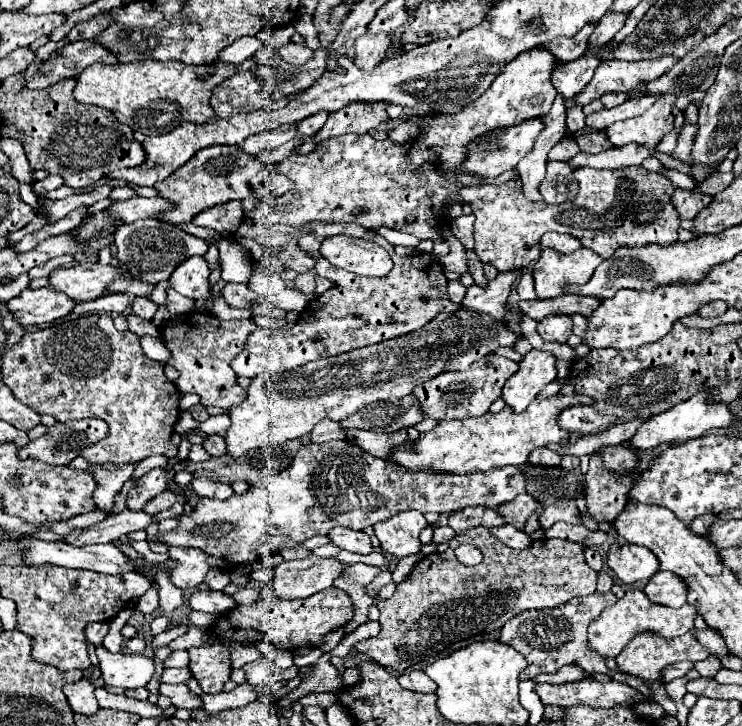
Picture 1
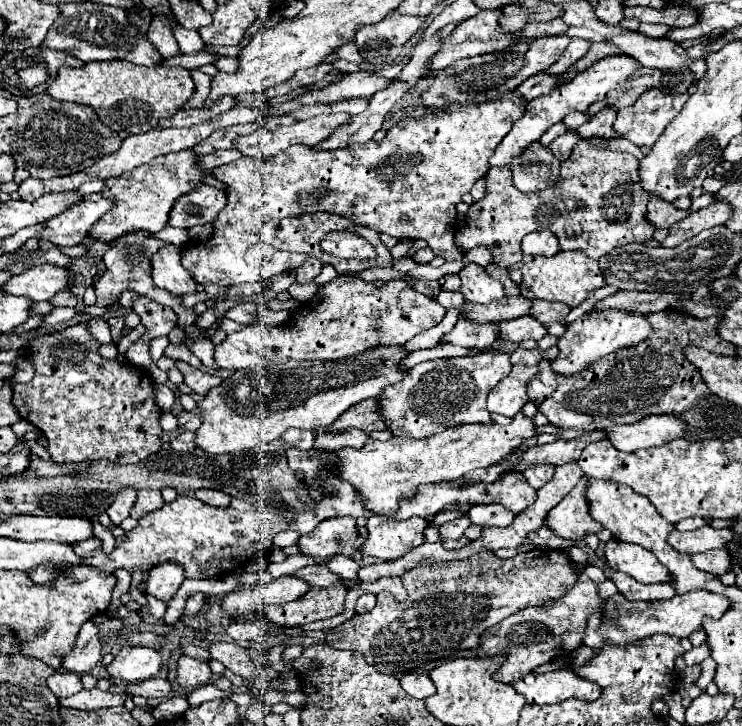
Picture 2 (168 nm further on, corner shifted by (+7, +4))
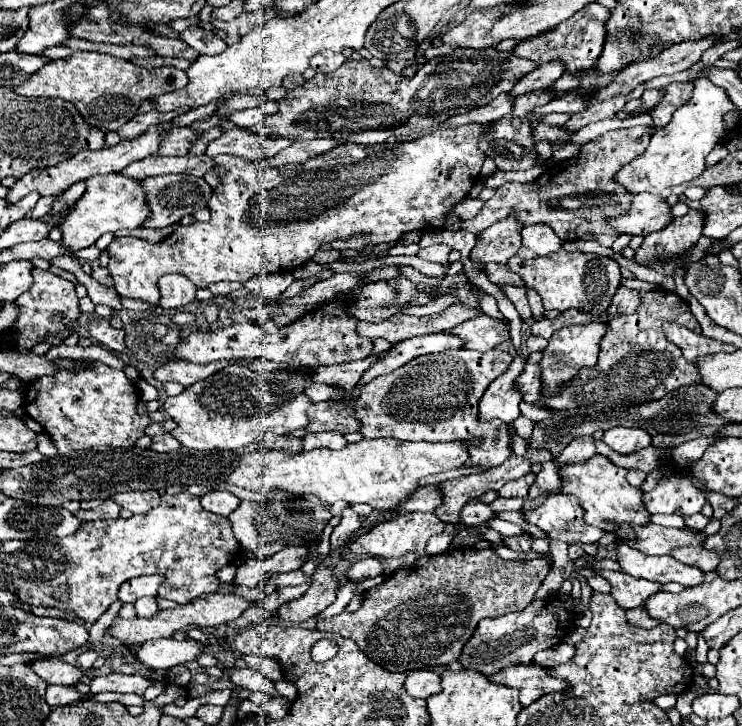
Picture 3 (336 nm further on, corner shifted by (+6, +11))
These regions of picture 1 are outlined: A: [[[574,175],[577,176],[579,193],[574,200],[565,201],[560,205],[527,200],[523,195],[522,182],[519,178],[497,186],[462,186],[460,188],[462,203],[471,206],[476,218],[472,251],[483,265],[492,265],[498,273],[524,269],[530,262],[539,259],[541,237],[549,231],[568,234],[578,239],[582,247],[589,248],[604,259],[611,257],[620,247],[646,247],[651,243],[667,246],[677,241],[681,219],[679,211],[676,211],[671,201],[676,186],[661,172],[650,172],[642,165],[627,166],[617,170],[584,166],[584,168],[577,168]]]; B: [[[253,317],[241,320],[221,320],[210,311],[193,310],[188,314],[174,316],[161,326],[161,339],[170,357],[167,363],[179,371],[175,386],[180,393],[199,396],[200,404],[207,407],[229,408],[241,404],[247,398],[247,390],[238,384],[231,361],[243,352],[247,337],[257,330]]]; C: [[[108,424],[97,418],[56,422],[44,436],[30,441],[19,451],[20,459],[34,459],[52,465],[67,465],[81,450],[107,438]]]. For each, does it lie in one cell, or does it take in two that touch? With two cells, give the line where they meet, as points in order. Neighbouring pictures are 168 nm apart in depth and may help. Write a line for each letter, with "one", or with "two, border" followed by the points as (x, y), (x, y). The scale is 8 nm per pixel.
A: one
B: one
C: one

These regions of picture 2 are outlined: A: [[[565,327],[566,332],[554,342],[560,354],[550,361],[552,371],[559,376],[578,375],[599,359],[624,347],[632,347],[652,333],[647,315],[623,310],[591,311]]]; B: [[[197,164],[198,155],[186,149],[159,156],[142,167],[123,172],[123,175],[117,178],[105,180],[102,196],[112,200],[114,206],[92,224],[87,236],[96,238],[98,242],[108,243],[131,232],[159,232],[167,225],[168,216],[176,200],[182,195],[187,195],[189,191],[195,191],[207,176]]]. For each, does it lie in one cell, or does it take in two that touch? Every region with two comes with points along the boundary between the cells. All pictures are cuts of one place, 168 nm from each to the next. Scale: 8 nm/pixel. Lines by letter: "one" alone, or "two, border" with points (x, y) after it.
A: one
B: one

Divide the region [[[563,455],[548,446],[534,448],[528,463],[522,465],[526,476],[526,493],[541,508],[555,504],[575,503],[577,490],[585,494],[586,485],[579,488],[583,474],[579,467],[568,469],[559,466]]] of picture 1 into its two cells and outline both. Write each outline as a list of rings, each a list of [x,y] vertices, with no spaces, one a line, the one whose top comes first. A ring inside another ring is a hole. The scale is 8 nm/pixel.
[[[542,446],[534,448],[533,451],[531,451],[528,463],[537,466],[543,465],[543,467],[554,467],[561,463],[562,458],[563,455],[561,455],[559,451],[548,448],[548,446]]]
[[[526,463],[521,472],[526,476],[526,493],[541,508],[575,503],[577,490],[581,490],[581,494],[586,492],[586,485],[579,488],[583,480],[579,467],[567,470],[559,465],[543,467]]]

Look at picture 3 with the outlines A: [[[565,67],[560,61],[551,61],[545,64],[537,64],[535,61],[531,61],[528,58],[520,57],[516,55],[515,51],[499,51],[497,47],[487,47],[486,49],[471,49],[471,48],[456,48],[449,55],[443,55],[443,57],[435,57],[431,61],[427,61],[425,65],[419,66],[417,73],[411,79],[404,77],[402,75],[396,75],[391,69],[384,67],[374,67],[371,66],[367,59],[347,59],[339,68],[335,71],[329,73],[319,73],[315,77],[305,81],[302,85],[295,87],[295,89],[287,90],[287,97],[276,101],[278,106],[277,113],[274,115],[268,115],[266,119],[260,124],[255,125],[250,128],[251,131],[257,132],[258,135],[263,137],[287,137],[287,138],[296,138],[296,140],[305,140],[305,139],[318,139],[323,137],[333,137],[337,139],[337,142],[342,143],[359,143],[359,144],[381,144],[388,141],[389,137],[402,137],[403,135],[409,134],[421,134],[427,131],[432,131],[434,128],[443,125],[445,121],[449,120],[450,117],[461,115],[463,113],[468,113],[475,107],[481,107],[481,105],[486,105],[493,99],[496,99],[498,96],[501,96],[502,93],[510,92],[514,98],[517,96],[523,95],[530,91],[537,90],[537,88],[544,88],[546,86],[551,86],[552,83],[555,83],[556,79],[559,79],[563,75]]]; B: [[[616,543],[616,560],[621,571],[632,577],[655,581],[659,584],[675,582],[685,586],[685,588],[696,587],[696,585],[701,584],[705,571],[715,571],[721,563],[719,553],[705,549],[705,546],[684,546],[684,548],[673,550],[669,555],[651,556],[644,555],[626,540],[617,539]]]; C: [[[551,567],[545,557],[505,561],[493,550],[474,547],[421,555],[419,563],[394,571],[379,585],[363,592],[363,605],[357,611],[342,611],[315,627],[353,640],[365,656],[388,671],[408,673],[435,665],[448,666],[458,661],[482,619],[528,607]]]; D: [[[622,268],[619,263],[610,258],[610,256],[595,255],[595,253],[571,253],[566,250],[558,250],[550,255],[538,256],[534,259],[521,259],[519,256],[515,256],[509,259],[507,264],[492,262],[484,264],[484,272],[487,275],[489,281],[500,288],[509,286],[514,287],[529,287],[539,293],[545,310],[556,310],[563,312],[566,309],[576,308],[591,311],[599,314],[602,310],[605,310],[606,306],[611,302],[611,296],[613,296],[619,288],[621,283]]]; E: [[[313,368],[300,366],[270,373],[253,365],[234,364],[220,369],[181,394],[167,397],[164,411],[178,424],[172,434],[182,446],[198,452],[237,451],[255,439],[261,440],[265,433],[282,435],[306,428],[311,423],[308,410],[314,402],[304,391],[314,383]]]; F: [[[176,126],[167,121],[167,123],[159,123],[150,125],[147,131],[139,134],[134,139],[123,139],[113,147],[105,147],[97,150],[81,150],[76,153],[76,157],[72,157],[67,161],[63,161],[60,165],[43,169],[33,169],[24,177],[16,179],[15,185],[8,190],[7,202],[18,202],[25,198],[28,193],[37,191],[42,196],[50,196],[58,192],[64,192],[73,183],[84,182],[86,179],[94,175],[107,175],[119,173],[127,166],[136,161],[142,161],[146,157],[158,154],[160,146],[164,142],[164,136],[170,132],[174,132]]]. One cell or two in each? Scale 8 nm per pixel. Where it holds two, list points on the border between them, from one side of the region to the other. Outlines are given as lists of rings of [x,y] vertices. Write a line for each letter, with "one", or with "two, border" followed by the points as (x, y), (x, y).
A: two, border (540, 66), (527, 72), (510, 92)
B: two, border (670, 553), (686, 564), (697, 566), (703, 572)
C: one
D: two, border (507, 264), (516, 275), (526, 286)
E: one
F: one

